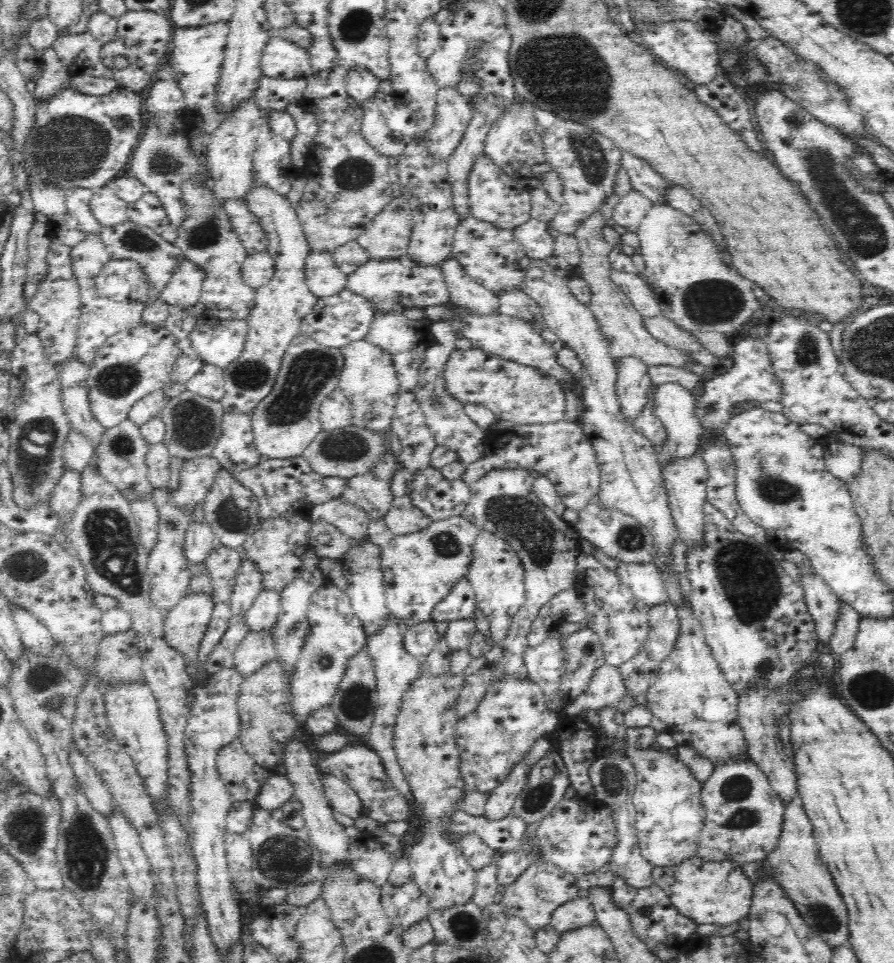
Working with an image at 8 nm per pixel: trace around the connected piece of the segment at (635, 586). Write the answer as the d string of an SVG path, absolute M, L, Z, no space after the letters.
M617 562L616 572L620 582L633 592L633 595L649 607L668 601L661 573L652 563Z

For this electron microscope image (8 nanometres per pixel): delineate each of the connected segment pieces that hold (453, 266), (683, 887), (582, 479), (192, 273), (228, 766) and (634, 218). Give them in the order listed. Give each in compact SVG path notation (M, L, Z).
M456 259L443 261L441 269L449 288L448 298L451 304L480 316L499 313L499 296L478 284Z
M694 855L676 866L655 867L652 880L668 895L670 903L680 914L694 919L698 924L728 926L738 923L747 916L752 904L752 881L744 875L740 863L730 859L704 861Z
M495 419L486 432L482 456L471 462L462 479L472 485L491 470L528 469L541 472L557 484L557 494L567 508L582 511L595 503L601 485L601 472L591 438L583 433L576 421L556 421L548 424L514 424Z
M184 256L178 264L172 278L164 286L159 297L174 310L183 310L186 306L194 306L201 300L201 290L205 272L195 262Z
M239 738L219 750L217 769L234 801L254 801L270 776L268 768L257 765L245 751Z
M632 189L614 206L611 223L626 228L626 232L637 232L641 220L654 203L640 192Z

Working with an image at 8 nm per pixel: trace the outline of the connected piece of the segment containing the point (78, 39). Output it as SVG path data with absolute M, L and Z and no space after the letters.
M88 31L82 34L60 32L53 45L53 50L70 77L89 74L94 78L114 80L113 69L100 61L101 48L102 44Z

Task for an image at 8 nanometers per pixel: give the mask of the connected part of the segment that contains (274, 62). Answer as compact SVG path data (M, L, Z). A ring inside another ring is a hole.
M270 37L261 60L261 69L266 77L292 80L306 78L316 70L306 48L282 37Z

